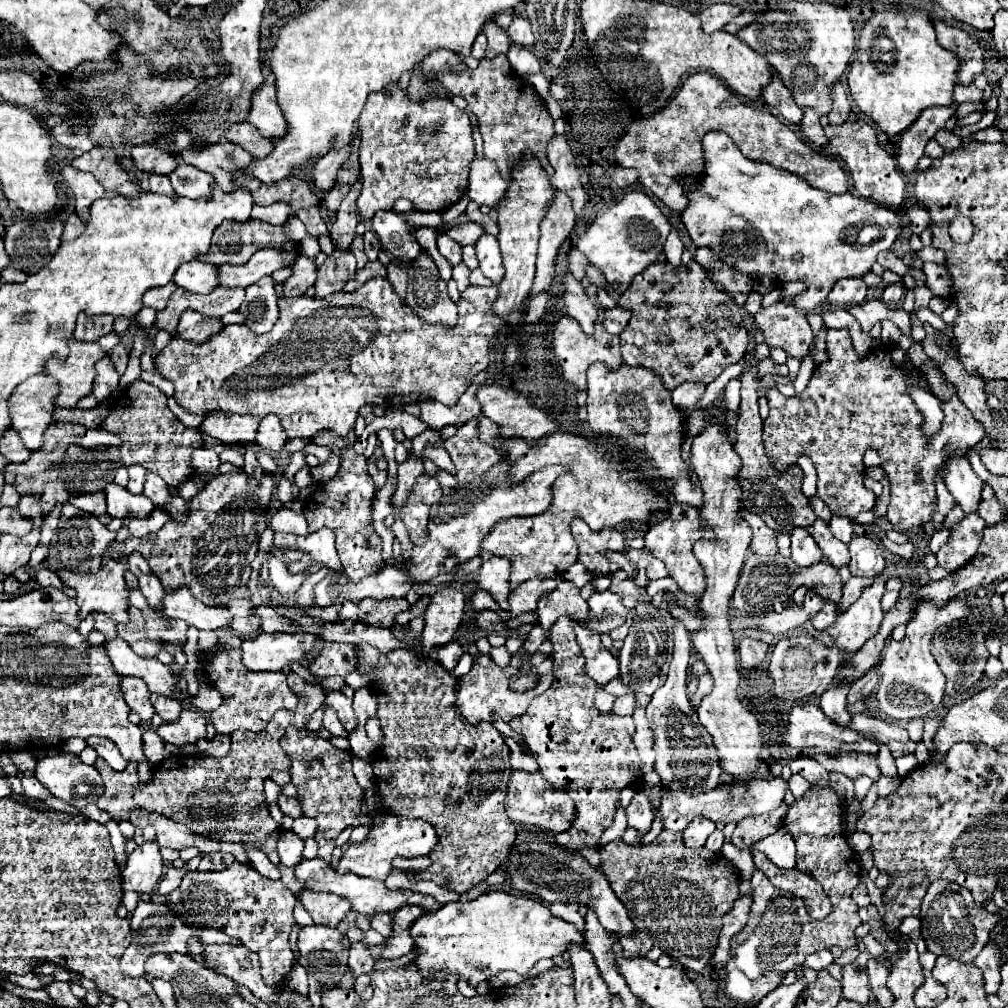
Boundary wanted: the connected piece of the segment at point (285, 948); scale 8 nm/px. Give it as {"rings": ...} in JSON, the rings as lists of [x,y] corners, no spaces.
{"rings":[[[229,866],[221,872],[189,870],[179,888],[167,894],[173,916],[189,926],[221,930],[231,938],[241,940],[249,950],[257,952],[261,962],[261,976],[267,984],[283,984],[293,966],[293,952],[289,948],[289,934],[295,926],[293,908],[295,896],[281,880],[269,880],[251,866]]]}

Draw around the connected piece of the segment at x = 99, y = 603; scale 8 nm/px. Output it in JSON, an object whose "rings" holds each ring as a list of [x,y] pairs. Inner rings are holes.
{"rings":[[[121,556],[121,558],[117,558],[117,560],[111,560],[111,562],[107,562],[101,570],[97,570],[97,572],[89,572],[89,574],[77,574],[77,572],[69,572],[69,570],[59,570],[59,572],[55,572],[59,578],[61,578],[61,582],[63,582],[63,586],[65,588],[71,588],[71,590],[75,590],[75,600],[79,602],[79,620],[82,621],[87,612],[91,612],[91,610],[99,610],[99,612],[103,612],[103,614],[107,614],[111,620],[115,620],[115,622],[123,622],[123,624],[127,624],[129,622],[129,618],[127,618],[127,608],[129,608],[129,602],[127,602],[127,588],[125,588],[125,578],[123,578],[123,572],[129,568],[128,561],[125,556]]]}

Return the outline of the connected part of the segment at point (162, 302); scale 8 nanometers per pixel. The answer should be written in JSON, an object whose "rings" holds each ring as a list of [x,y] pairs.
{"rings":[[[169,282],[167,286],[157,286],[157,288],[151,288],[147,290],[147,294],[143,294],[143,306],[149,306],[149,308],[155,308],[155,310],[163,310],[167,306],[167,300],[171,296],[171,292],[175,290],[177,286],[173,282]]]}

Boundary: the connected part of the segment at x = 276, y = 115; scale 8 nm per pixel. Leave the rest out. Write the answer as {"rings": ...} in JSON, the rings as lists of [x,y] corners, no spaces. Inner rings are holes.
{"rings":[[[263,84],[259,86],[259,90],[253,92],[247,122],[253,124],[265,138],[281,138],[285,134],[287,124],[277,104],[275,86]]]}

